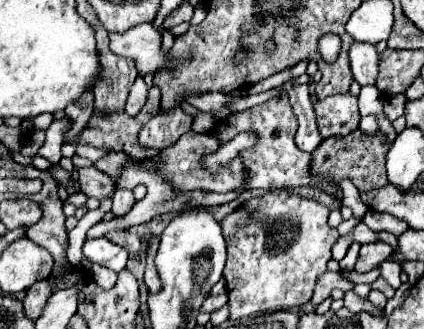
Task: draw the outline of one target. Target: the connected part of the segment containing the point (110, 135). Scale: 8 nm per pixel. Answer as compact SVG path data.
M150 87L148 91L148 99L146 105L142 107L142 111L136 117L130 117L128 113L116 113L116 115L100 115L100 111L94 111L92 117L88 119L88 125L82 129L82 133L78 135L78 143L80 145L92 145L92 147L110 147L112 151L124 151L126 155L134 157L134 159L148 159L154 157L152 149L140 147L138 143L138 133L140 127L144 127L160 109L160 89L158 87Z

